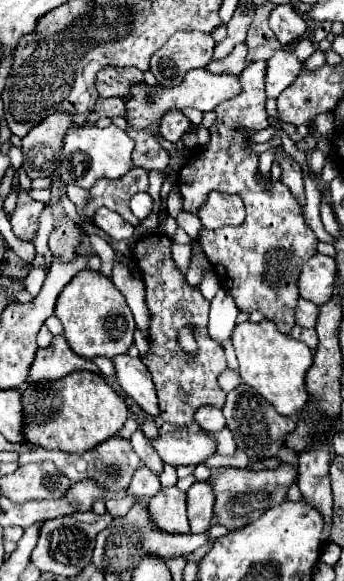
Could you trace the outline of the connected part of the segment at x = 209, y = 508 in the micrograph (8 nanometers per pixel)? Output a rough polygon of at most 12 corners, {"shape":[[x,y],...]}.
{"shape":[[193,483],[187,491],[191,533],[209,529],[213,517],[211,485]]}

